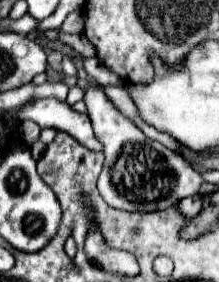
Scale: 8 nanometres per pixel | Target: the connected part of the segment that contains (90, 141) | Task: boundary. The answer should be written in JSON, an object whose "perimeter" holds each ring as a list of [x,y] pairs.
{"perimeter":[[[58,98],[36,100],[34,104],[22,108],[16,120],[18,122],[34,120],[40,128],[54,128],[58,132],[66,132],[86,148],[100,152],[100,142],[92,132],[90,118],[86,114],[72,110],[72,106],[66,100],[58,100]]]}

